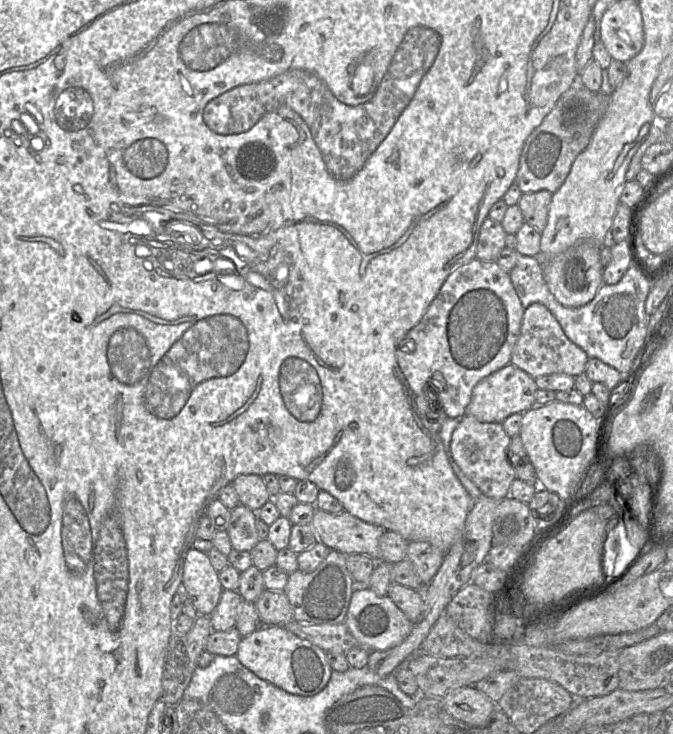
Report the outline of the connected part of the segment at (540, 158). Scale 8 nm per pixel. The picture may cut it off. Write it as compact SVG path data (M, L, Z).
M579 82L573 84L557 100L553 109L543 119L524 142L520 155L519 169L515 183L522 193L532 193L547 190L555 193L564 183L577 156L586 149L592 135L609 104L609 96L601 91L592 92Z

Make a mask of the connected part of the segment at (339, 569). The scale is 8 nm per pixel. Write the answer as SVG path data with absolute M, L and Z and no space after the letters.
M330 550L327 557L312 572L297 570L289 575L284 593L289 599L297 622L332 625L344 623L354 592L346 556L340 551Z

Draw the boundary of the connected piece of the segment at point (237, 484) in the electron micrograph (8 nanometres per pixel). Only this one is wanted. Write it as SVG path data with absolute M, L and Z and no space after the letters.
M241 474L231 482L231 485L238 495L239 502L256 513L271 499L260 475Z

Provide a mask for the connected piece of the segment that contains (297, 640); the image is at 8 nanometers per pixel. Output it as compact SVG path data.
M262 626L242 637L236 657L259 678L301 696L318 694L326 687L333 672L324 650L293 634L284 626Z

